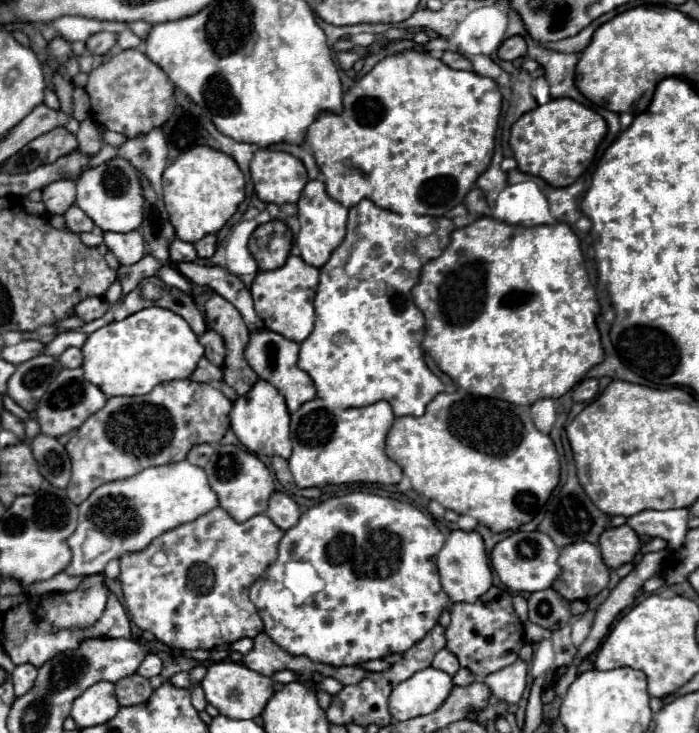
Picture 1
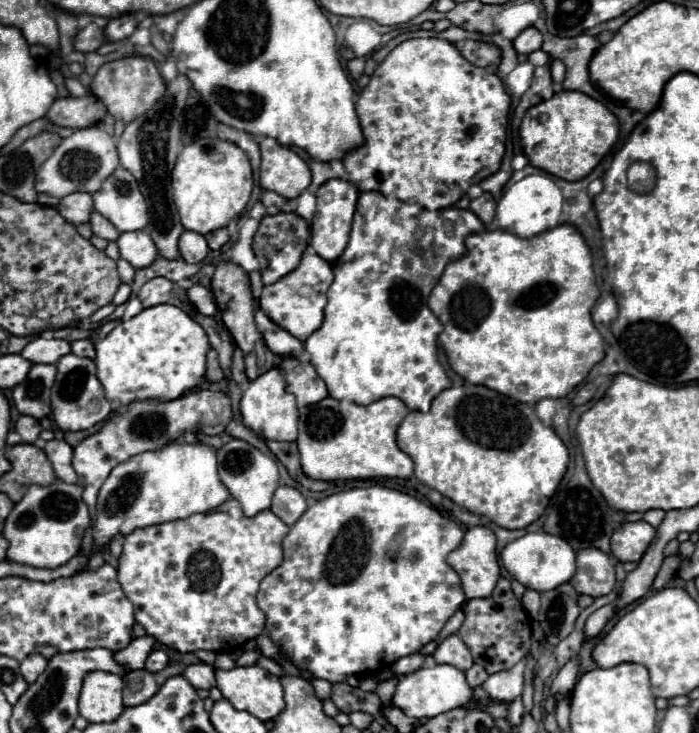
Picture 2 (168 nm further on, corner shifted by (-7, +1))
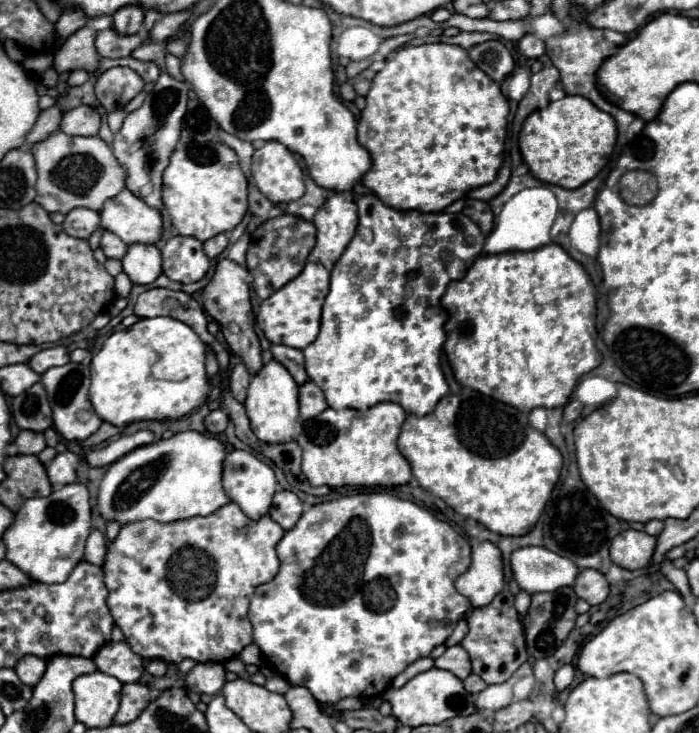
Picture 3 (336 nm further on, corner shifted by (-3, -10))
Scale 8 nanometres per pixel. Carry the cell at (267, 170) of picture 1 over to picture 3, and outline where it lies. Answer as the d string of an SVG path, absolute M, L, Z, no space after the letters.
M267 141L255 151L251 171L257 189L273 203L297 201L305 193L301 167L293 153L277 141Z

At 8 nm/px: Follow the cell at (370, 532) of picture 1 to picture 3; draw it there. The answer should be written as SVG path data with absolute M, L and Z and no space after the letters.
M359 493L359 495L351 495L351 497L341 497L341 499L335 499L335 501L329 501L329 503L313 505L309 511L305 511L305 513L301 515L299 523L297 523L291 531L287 531L285 537L279 541L279 545L277 545L277 555L279 555L279 561L281 561L281 569L279 569L279 573L275 575L275 579L269 581L269 583L265 583L265 585L259 585L259 587L255 589L255 595L253 595L251 607L249 607L249 621L253 623L253 641L259 645L259 649L263 651L263 655L265 655L265 659L267 659L269 665L273 665L291 685L307 687L307 689L311 691L311 695L313 695L317 701L321 701L321 703L337 703L337 701L341 701L341 699L345 699L345 697L377 697L377 695L381 695L381 693L391 685L391 681L393 681L395 675L399 675L401 671L405 671L407 665L411 665L413 661L417 661L417 659L421 659L421 657L429 657L429 653L431 653L437 645L443 645L445 639L451 635L455 623L457 623L459 619L463 619L465 613L471 609L469 599L463 597L461 593L457 593L457 589L455 589L455 585L453 585L453 581L469 567L469 563L471 563L469 553L471 553L471 551L469 551L469 543L467 543L449 523L435 519L427 509L419 507L417 503L413 503L413 501L403 501L403 499L395 497L395 495L387 495L387 493Z

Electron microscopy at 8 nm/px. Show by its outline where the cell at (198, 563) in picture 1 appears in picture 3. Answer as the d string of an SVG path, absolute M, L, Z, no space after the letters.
M227 503L207 517L173 523L145 519L121 527L117 539L109 543L103 563L105 585L109 589L107 605L115 625L125 633L129 647L143 659L163 659L167 663L181 663L183 659L227 663L253 641L253 627L247 619L249 601L255 587L269 583L277 575L279 557L275 547L283 535L283 527L269 515L251 521L235 503Z

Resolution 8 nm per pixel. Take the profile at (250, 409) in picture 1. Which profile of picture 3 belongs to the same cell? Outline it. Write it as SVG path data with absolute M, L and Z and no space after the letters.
M273 359L267 361L263 369L251 379L251 385L247 389L245 409L251 421L251 429L255 431L259 441L279 445L279 443L289 443L295 439L295 419L299 415L297 389L299 385L293 381L289 371Z

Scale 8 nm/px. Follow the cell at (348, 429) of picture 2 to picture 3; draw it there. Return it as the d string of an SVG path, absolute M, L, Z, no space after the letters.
M377 403L375 407L369 407L367 411L357 409L325 409L317 417L303 423L303 433L297 437L299 447L303 449L303 475L311 485L327 485L327 487L345 487L345 485L357 485L357 487L395 487L405 485L411 481L411 467L407 459L397 449L397 437L399 429L405 421L407 413L397 403Z

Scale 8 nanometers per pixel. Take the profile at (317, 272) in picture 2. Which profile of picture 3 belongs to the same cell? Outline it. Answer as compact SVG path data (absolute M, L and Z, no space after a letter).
M307 263L305 269L287 285L277 289L261 303L257 325L271 343L283 343L295 349L305 349L319 335L319 319L323 299L329 293L329 271L319 263Z

